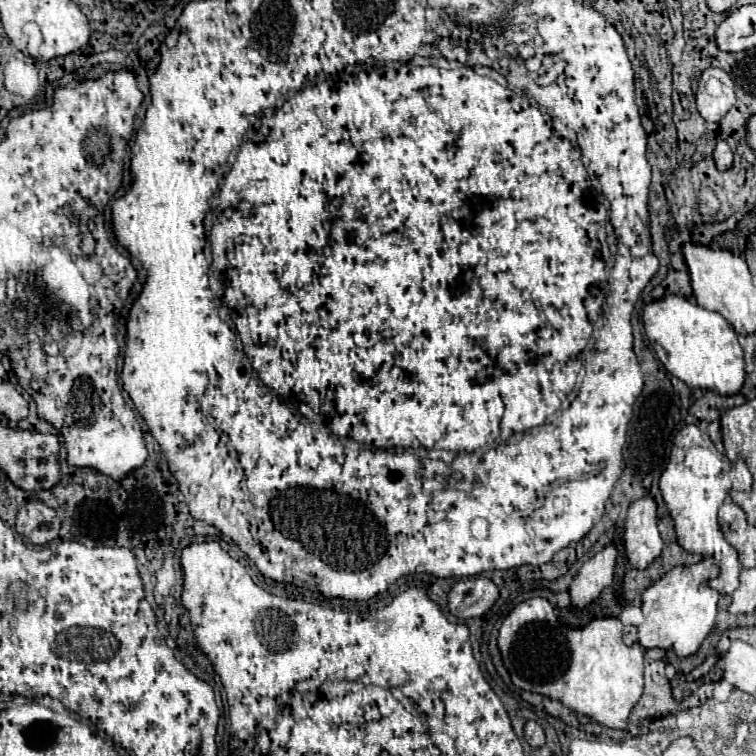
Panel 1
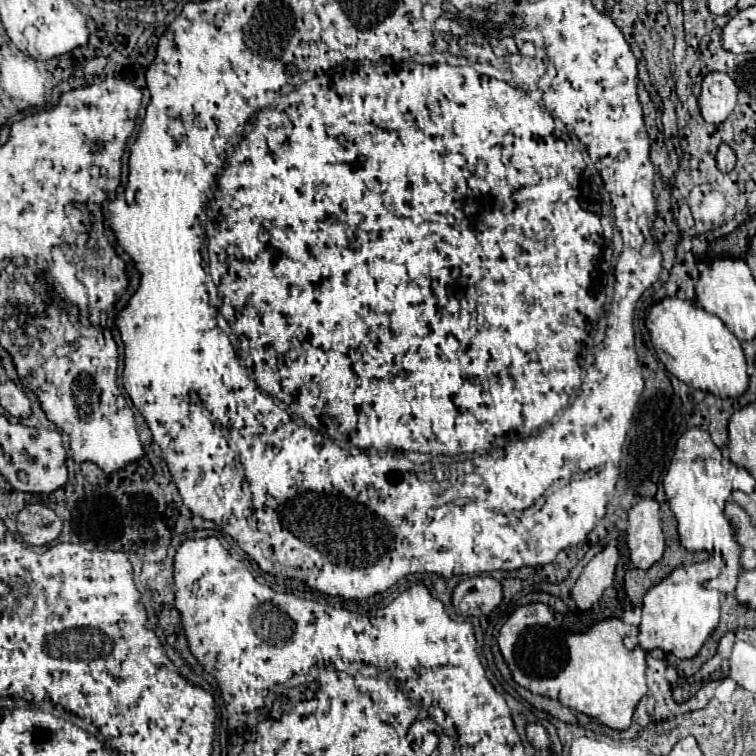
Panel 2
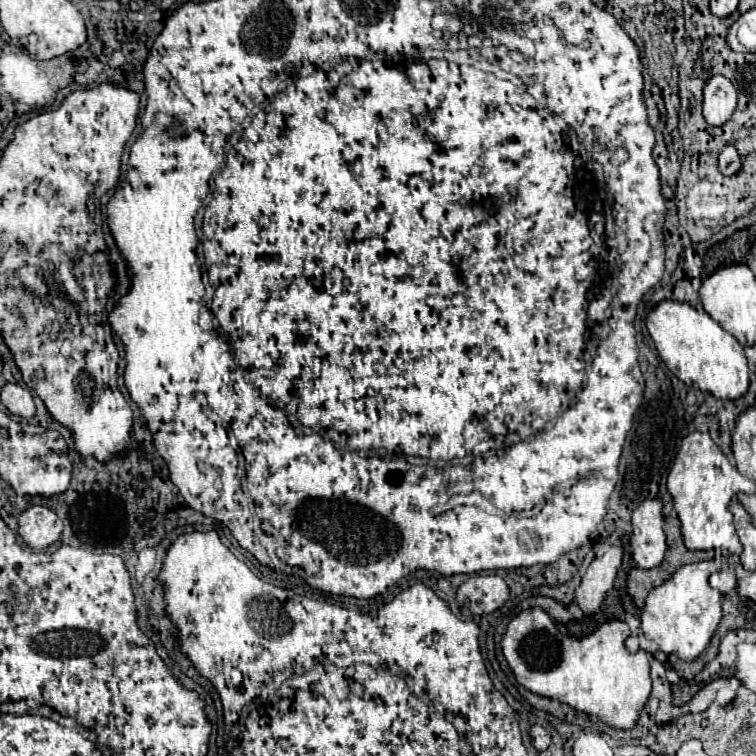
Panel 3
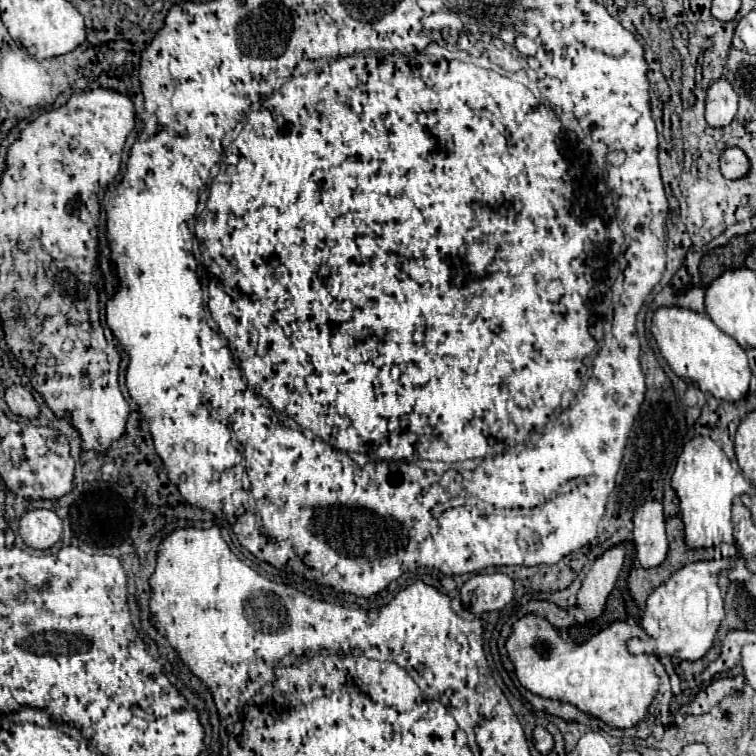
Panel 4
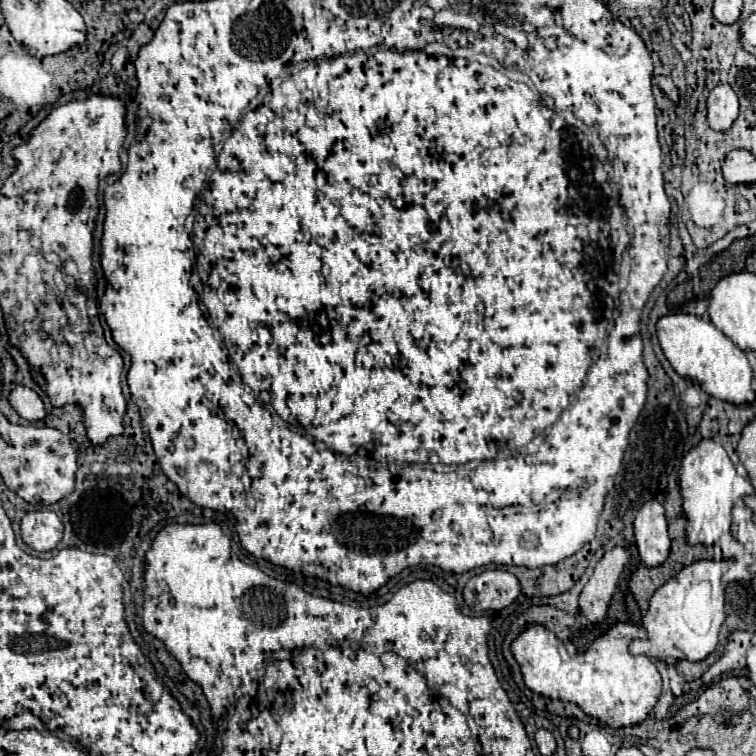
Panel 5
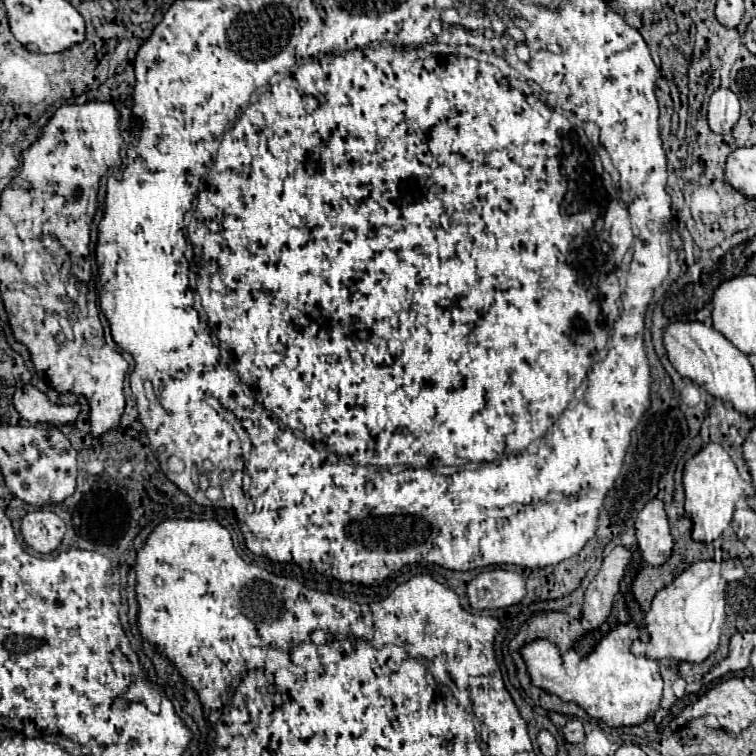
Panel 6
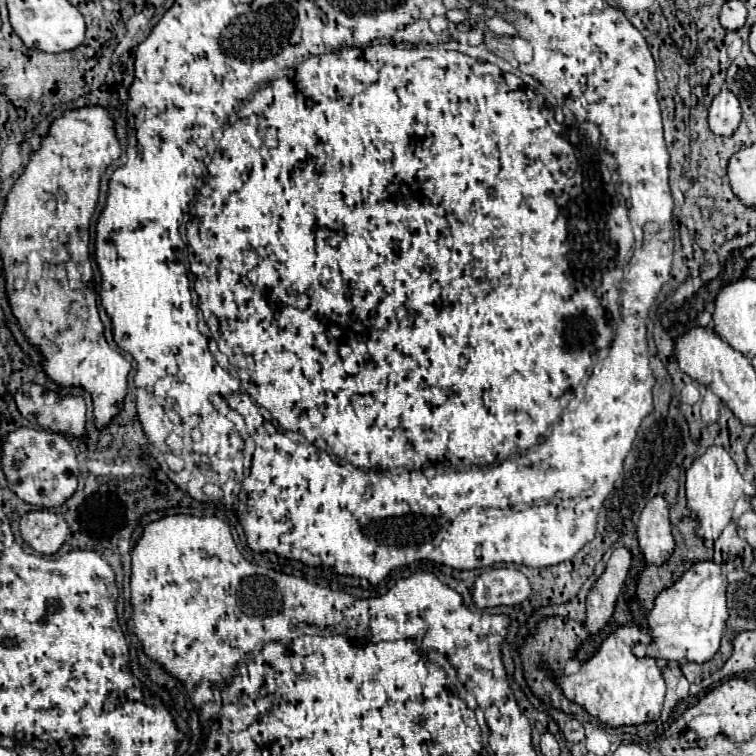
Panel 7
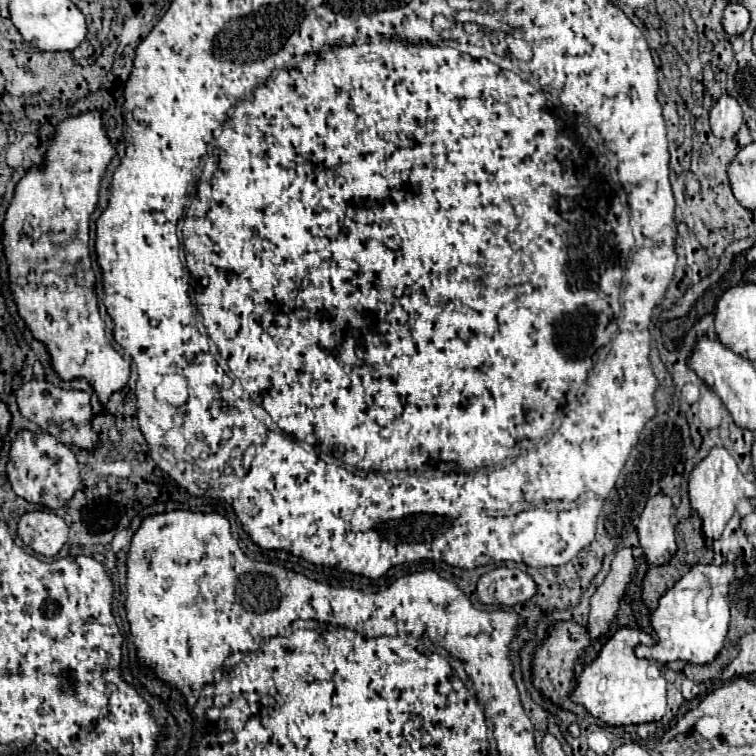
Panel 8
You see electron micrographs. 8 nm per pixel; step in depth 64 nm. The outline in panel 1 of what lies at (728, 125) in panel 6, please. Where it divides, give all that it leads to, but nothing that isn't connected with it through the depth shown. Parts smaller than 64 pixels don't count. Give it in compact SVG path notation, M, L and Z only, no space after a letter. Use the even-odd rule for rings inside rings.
M708 68L702 72L696 92L696 106L706 122L720 122L734 102L734 82L722 68Z

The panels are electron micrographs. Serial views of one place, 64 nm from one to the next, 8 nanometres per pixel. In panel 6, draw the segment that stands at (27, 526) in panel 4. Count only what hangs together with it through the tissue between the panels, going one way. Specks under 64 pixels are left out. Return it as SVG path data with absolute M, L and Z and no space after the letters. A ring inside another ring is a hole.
M36 510L36 512L28 512L22 518L20 530L24 542L32 550L40 554L48 554L60 546L66 532L66 524L50 510Z

